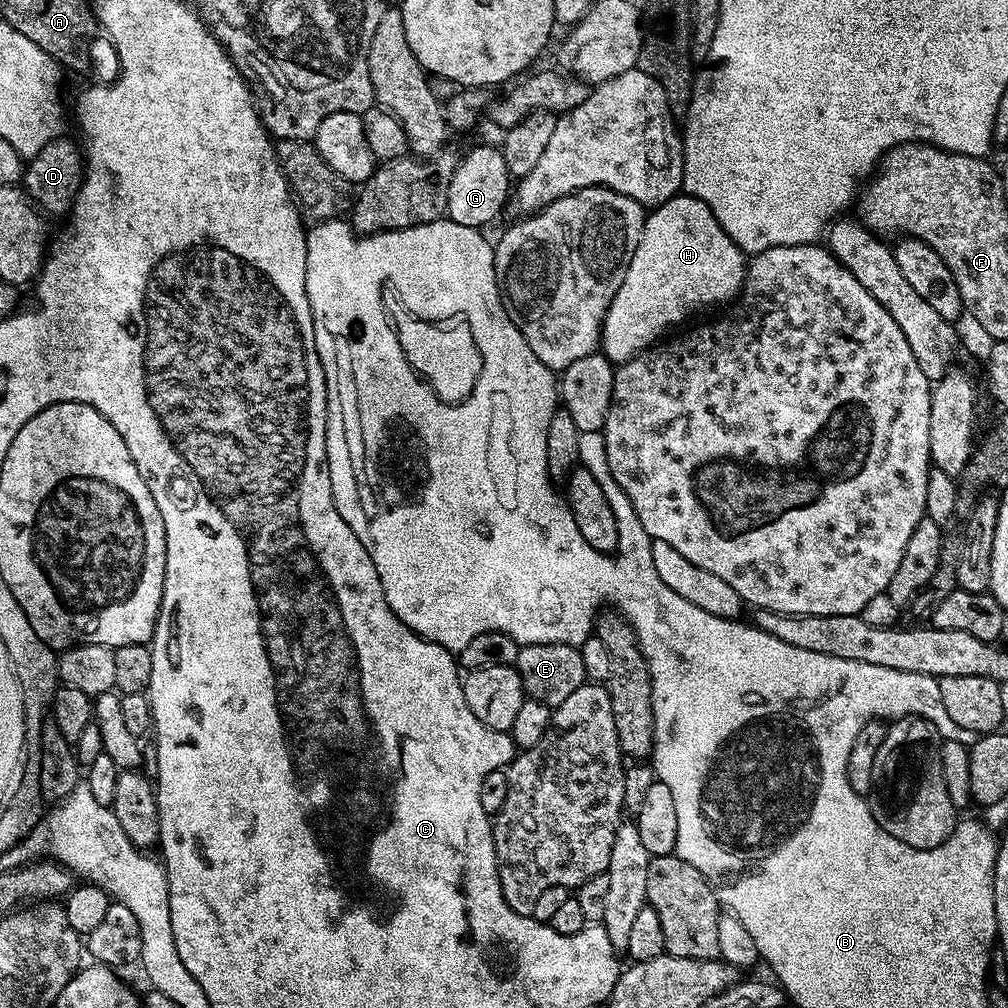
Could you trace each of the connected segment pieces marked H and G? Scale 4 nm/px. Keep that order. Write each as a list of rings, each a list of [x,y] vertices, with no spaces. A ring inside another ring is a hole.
[[[677,194],[665,204],[651,209],[644,218],[642,238],[638,238],[638,250],[634,250],[634,258],[626,270],[626,278],[618,294],[614,296],[614,302],[610,304],[610,310],[604,319],[604,329],[600,332],[602,352],[614,363],[611,364],[601,354],[578,358],[578,362],[564,369],[558,380],[559,399],[562,406],[570,412],[571,418],[574,418],[578,430],[600,432],[603,429],[612,405],[612,387],[616,377],[614,365],[625,364],[639,352],[653,347],[657,341],[671,333],[668,331],[675,324],[682,323],[687,316],[692,316],[703,308],[712,308],[715,304],[727,305],[735,301],[744,286],[745,271],[746,253],[733,242],[730,234],[726,234],[726,230],[722,230],[718,218],[714,218],[706,202],[687,194]]]
[[[480,144],[472,149],[456,165],[454,182],[450,182],[450,198],[448,199],[447,219],[458,222],[458,226],[470,226],[471,228],[483,229],[504,208],[504,203],[510,200],[510,177],[506,158],[499,147],[491,148],[488,144]]]

